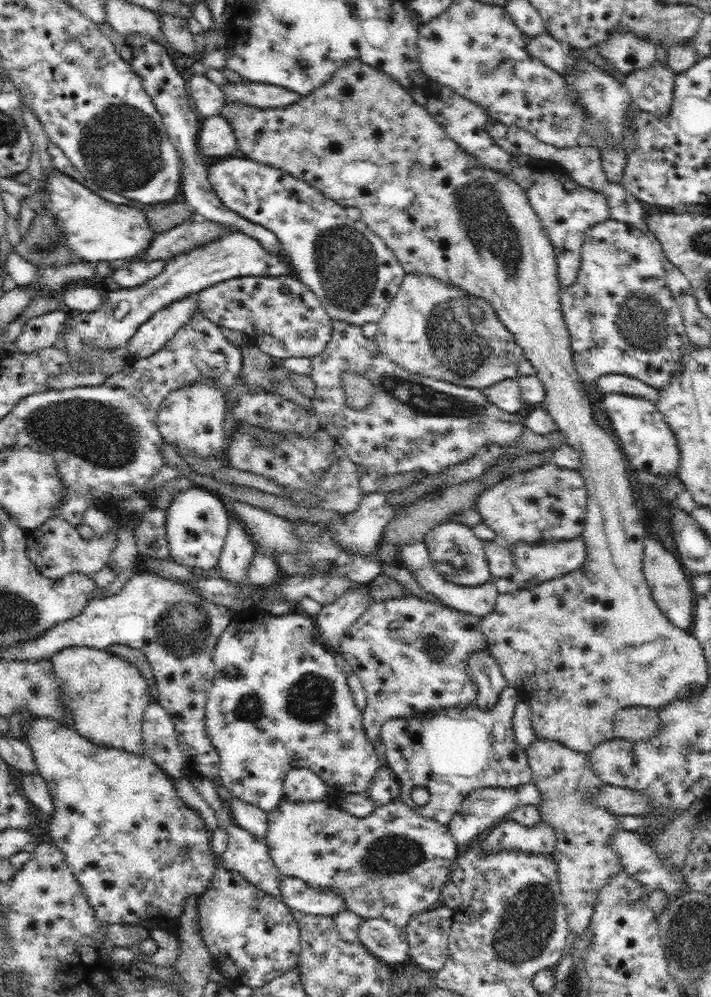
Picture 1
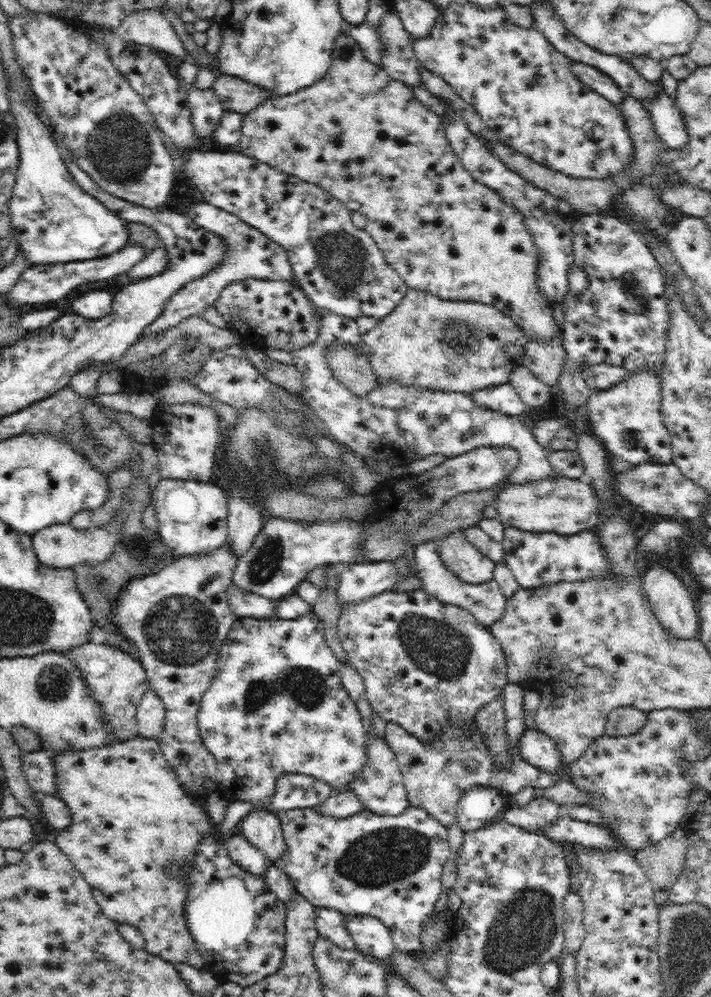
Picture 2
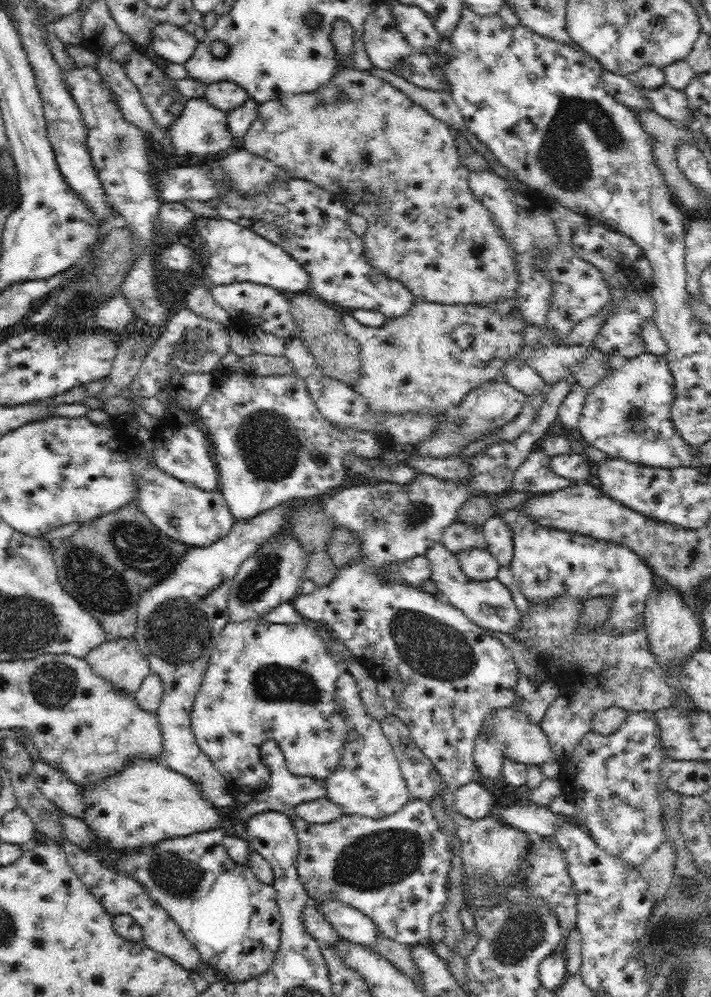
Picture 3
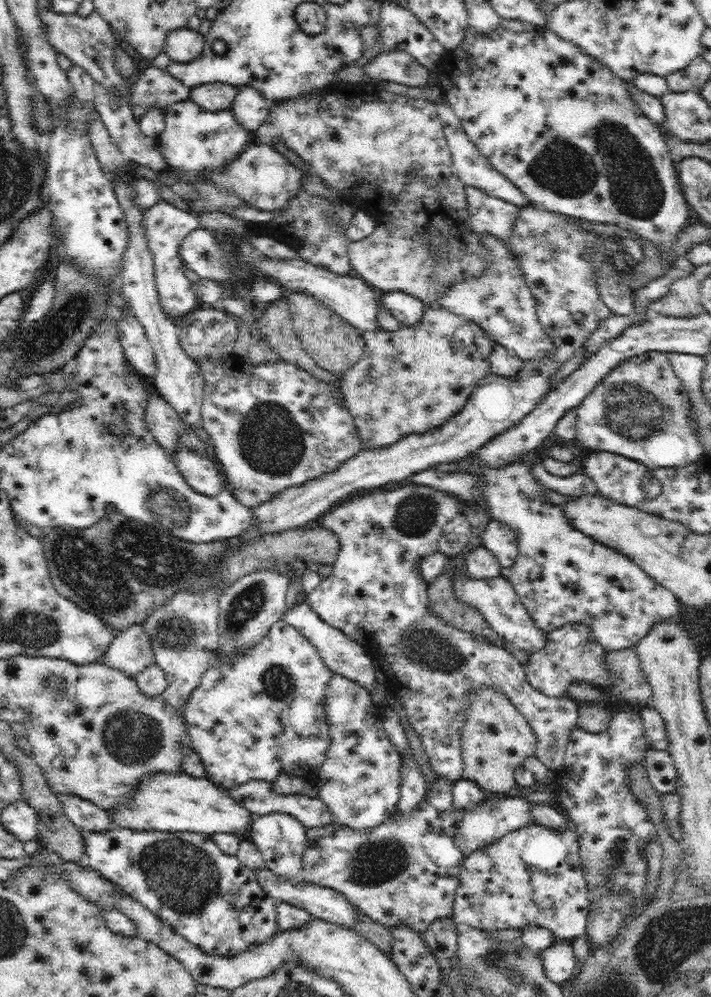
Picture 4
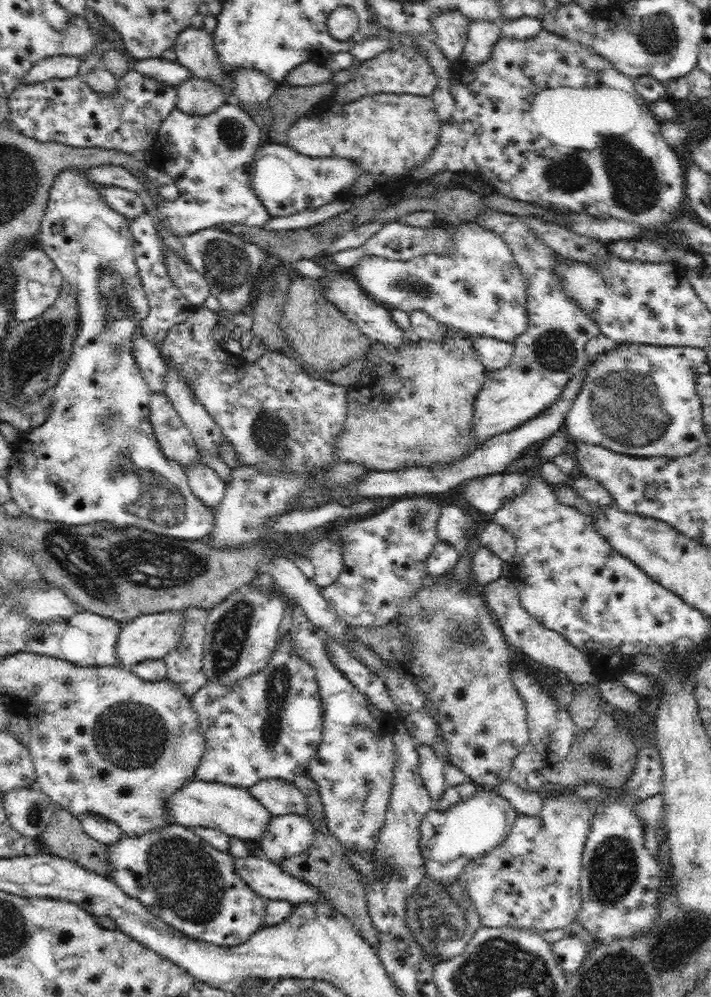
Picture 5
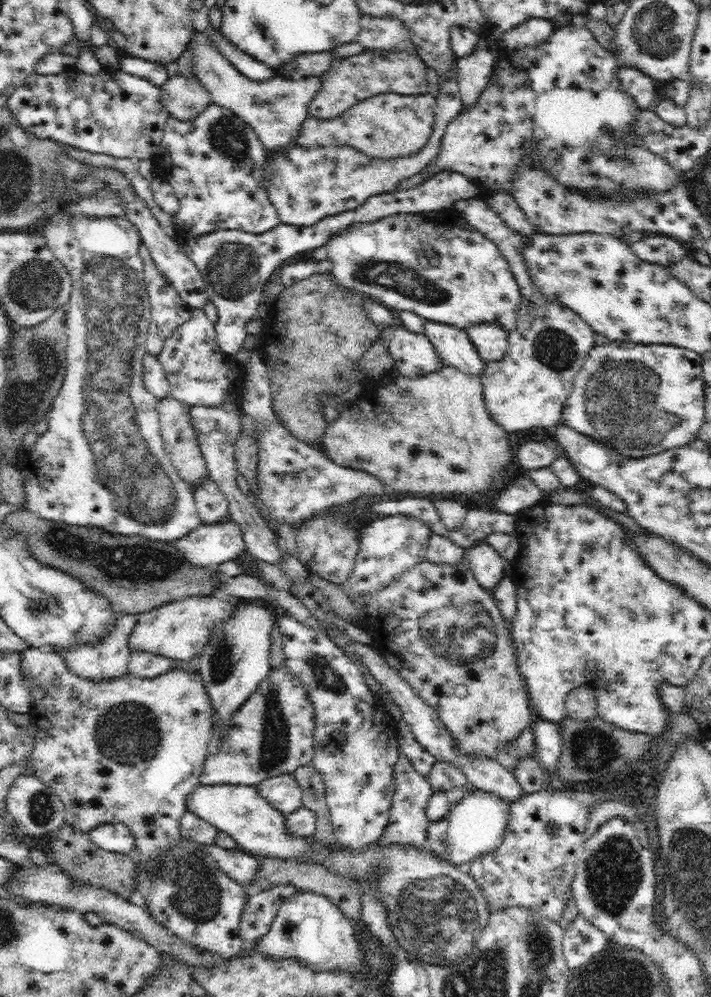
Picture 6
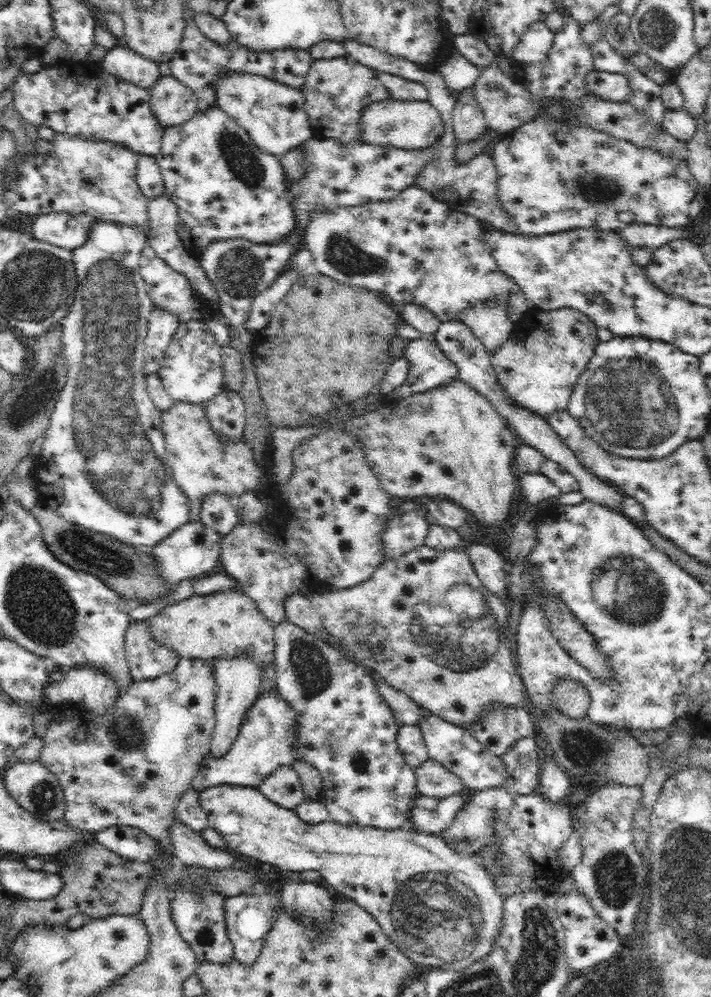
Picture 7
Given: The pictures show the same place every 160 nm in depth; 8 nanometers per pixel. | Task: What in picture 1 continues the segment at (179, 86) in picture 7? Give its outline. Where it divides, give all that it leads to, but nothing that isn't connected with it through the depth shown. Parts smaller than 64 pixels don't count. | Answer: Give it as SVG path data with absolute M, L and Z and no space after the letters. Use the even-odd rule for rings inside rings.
M228 81L223 86L223 93L225 96L225 103L227 104L240 103L240 105L248 105L258 109L286 108L286 106L292 106L292 104L300 102L300 99L302 98L297 92L288 90L282 86L252 81L247 81L246 83L233 83Z

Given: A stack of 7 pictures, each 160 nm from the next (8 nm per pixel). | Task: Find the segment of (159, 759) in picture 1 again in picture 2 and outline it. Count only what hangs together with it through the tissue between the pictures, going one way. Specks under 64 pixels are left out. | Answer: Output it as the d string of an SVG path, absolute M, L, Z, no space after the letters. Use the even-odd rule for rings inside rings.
M150 688L144 693L137 706L136 718L140 736L156 740L161 737L165 721L165 708L163 701L156 695L154 689Z

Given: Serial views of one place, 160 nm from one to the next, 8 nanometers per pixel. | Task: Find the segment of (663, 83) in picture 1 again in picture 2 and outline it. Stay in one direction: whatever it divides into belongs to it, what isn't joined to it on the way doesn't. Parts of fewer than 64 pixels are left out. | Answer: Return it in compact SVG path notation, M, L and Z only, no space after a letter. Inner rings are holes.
M661 82L656 83L660 85L660 92L652 100L642 100L641 104L650 113L654 130L661 140L670 148L680 150L688 144L688 131L682 113L675 100L664 91Z

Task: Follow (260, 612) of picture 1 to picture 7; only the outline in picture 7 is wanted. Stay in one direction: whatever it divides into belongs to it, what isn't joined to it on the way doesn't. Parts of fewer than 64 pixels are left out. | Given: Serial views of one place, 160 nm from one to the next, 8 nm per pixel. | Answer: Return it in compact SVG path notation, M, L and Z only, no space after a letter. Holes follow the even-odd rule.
M275 687L260 695L246 712L240 732L230 750L220 758L208 754L194 777L192 787L199 793L205 788L221 785L258 788L279 766L291 765L296 759L300 759L295 745L299 739L295 729L295 716L294 709L277 693Z

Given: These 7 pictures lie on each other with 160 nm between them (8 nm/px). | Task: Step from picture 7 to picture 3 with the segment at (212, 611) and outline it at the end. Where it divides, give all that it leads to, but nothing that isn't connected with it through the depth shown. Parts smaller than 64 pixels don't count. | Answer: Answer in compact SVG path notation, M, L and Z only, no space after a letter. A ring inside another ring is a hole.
M134 636L107 640L92 648L84 659L96 675L128 694L134 694L150 673L148 659L140 653Z

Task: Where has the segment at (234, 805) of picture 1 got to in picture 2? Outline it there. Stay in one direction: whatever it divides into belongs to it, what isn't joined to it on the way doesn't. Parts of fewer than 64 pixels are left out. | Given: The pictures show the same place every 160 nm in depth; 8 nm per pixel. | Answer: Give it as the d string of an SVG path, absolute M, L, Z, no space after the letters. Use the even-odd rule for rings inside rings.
M255 809L240 822L240 828L242 835L273 864L287 854L281 823L274 813Z

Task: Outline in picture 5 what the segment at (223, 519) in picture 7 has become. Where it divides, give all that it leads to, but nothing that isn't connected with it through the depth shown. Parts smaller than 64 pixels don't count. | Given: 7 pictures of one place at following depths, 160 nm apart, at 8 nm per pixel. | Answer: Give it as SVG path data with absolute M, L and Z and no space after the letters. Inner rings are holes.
M201 461L188 466L185 471L194 496L200 498L206 506L216 509L226 492L226 481Z

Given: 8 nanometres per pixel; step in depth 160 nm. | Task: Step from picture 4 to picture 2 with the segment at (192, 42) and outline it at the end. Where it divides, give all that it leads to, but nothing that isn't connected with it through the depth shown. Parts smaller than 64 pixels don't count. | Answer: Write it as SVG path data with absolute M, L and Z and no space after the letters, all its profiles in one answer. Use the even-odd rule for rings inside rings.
M148 8L132 12L113 31L125 42L144 44L157 52L164 51L180 56L183 61L189 60L184 44L161 9Z

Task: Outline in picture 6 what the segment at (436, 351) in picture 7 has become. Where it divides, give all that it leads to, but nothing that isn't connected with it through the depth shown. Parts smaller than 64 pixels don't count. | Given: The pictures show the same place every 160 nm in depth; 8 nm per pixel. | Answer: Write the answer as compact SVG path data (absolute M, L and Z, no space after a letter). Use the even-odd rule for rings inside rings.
M380 326L381 336L394 359L394 370L404 377L425 376L443 368L444 362L424 333L412 333L401 326Z

